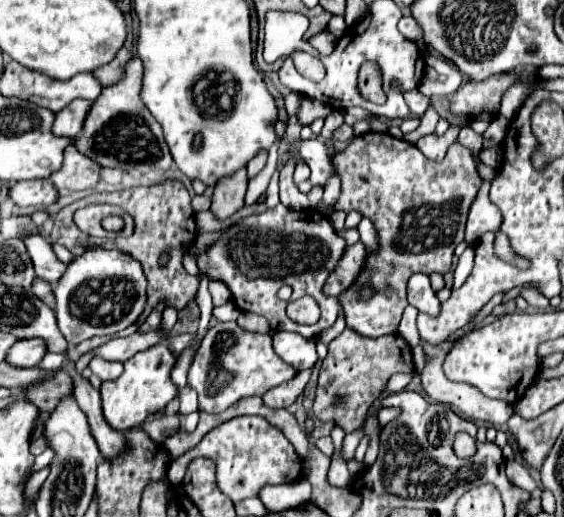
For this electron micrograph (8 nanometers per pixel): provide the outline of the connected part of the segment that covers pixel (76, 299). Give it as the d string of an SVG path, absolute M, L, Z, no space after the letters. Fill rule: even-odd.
M88 249L80 257L74 257L72 263L68 265L66 273L58 279L58 283L52 287L54 297L56 297L56 319L60 325L60 331L64 339L70 343L70 347L78 345L84 339L96 337L96 335L114 335L140 317L144 305L146 305L146 277L144 271L140 269L140 263L136 259L124 255L118 249Z

